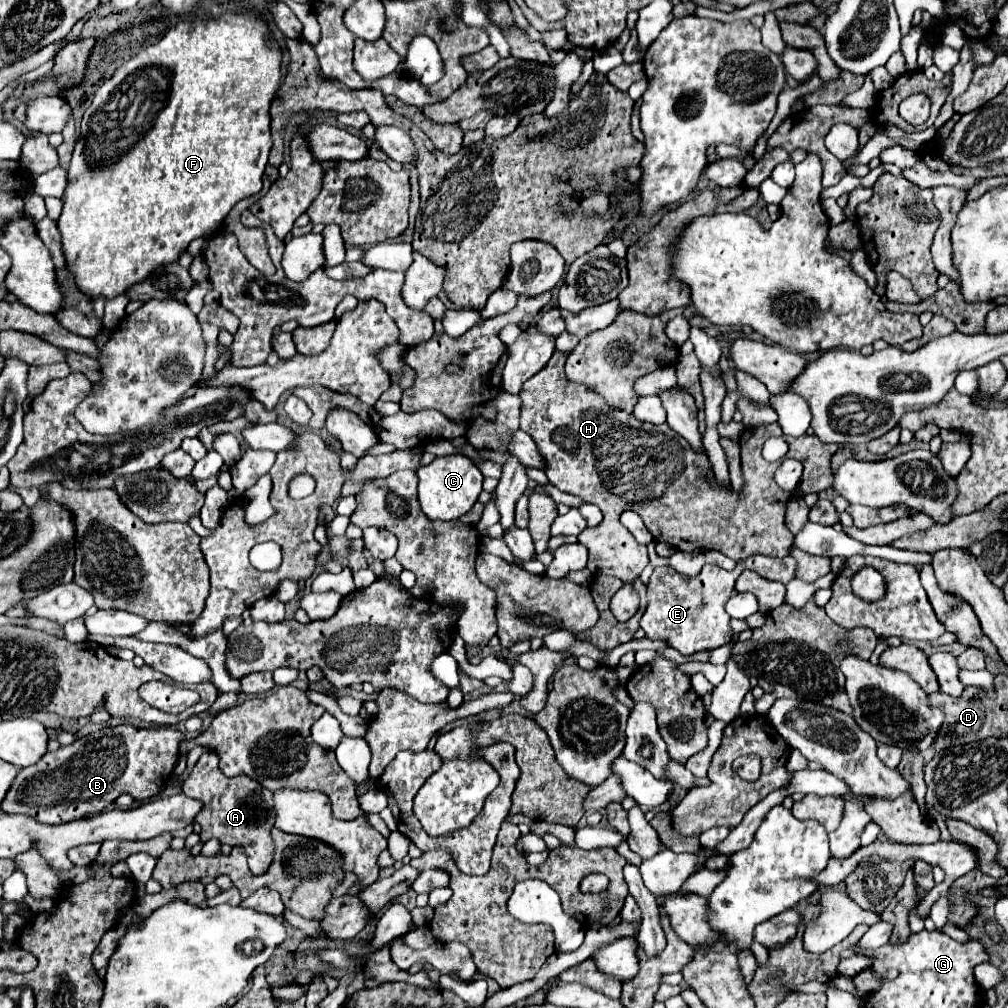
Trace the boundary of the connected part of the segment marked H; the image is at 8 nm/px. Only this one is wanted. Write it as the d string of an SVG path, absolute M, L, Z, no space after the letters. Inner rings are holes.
M555 351L543 371L525 381L521 391L521 429L533 437L541 455L547 461L547 477L549 481L571 495L579 495L587 503L597 505L603 511L603 521L597 527L585 529L579 535L579 543L589 549L587 569L593 575L613 575L627 583L627 573L641 573L647 567L647 547L639 545L635 537L619 523L619 515L627 509L635 511L645 527L655 535L655 541L665 541L679 551L695 551L695 549L715 549L725 553L727 557L741 561L751 555L769 555L769 557L785 557L789 555L789 547L793 543L793 533L785 527L785 505L795 493L787 493L777 487L773 475L781 461L767 463L761 457L761 447L769 437L783 437L781 427L777 423L759 425L745 431L745 439L741 441L741 463L745 475L745 493L737 495L731 489L719 487L715 475L711 471L711 463L703 453L695 453L691 445L669 429L667 423L653 425L639 421L637 417L611 409L603 397L599 397L593 389L581 383L573 383L565 377L565 361L567 353Z

